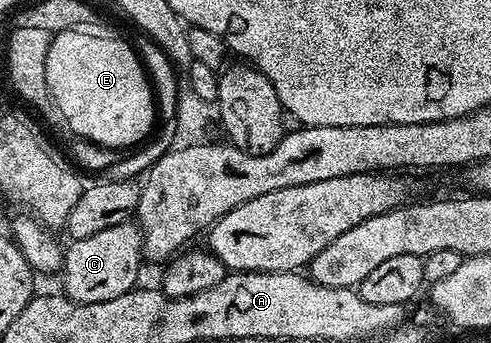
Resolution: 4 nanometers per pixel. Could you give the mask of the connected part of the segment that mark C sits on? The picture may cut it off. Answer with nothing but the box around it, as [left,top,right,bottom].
[62,222,144,304]

